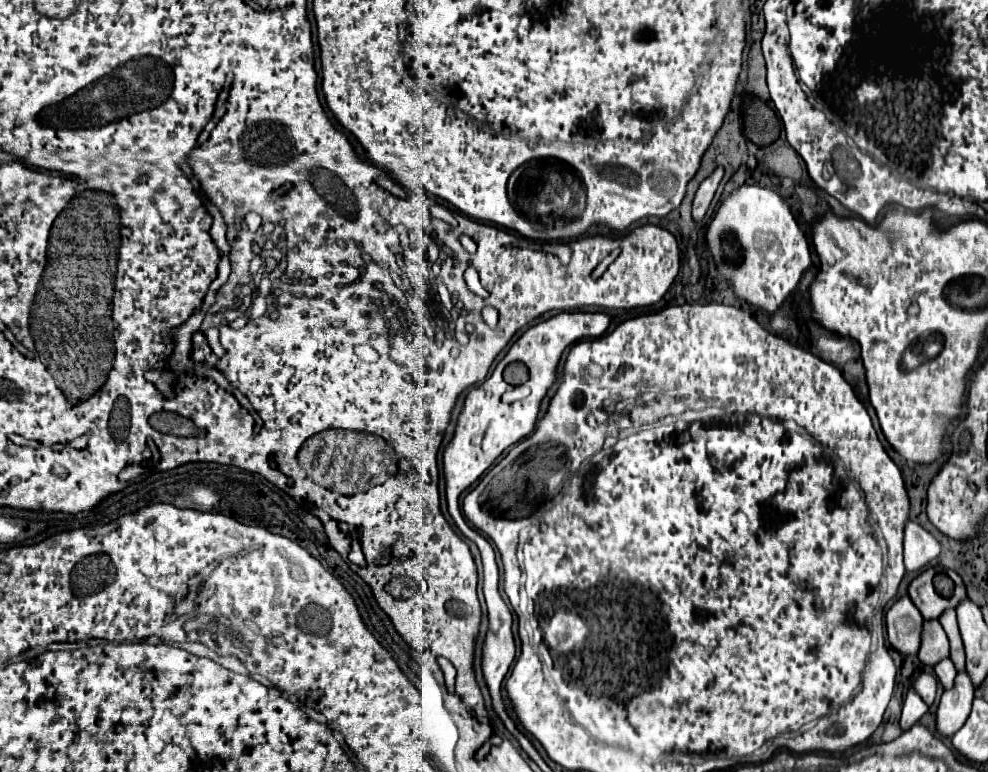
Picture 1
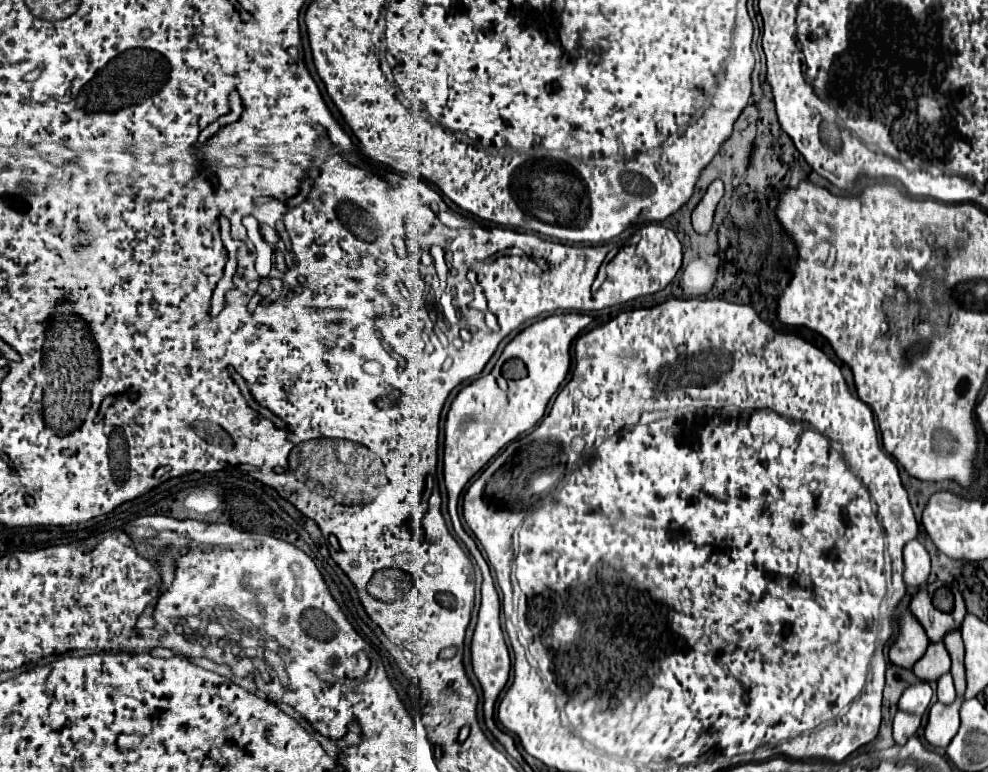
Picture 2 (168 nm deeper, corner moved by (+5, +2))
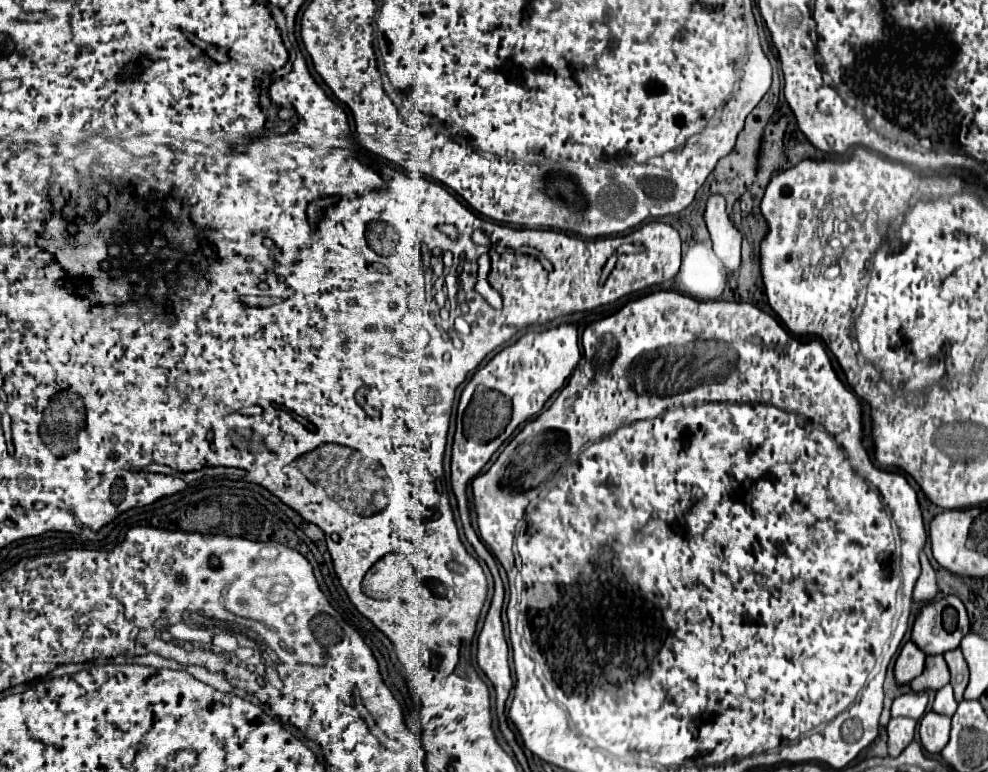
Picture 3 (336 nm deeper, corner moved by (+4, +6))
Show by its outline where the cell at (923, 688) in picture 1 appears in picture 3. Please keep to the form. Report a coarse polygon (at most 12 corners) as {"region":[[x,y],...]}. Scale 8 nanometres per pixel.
{"region":[[926,692],[902,694],[892,704],[892,718],[924,716]]}

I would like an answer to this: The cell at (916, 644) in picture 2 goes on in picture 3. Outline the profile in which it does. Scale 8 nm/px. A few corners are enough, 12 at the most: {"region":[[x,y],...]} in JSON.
{"region":[[906,642],[894,666],[896,684],[924,670],[926,654]]}

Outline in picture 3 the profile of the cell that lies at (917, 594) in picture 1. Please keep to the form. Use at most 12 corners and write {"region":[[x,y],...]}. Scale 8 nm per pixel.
{"region":[[924,606],[912,642],[926,654],[956,650],[962,630],[942,628],[940,608]]}

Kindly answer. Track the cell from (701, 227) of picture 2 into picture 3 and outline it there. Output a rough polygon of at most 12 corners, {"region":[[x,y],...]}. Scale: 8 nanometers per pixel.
{"region":[[710,196],[706,226],[714,252],[728,272],[740,266],[742,234],[726,212],[726,200]]}

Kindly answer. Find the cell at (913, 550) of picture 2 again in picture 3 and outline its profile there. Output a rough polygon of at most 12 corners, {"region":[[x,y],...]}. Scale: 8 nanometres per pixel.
{"region":[[922,552],[914,602],[928,604],[938,592],[936,572]]}

